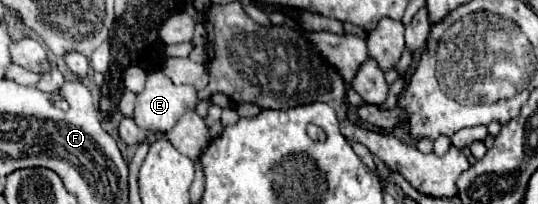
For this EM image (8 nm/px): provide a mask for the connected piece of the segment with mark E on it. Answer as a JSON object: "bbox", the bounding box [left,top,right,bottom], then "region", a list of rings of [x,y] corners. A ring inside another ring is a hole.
{"bbox":[134,71,198,133],"region":[[[162,71],[150,73],[146,89],[136,99],[134,121],[138,127],[166,133],[188,111],[196,109],[198,93],[192,85],[174,85]]]}

